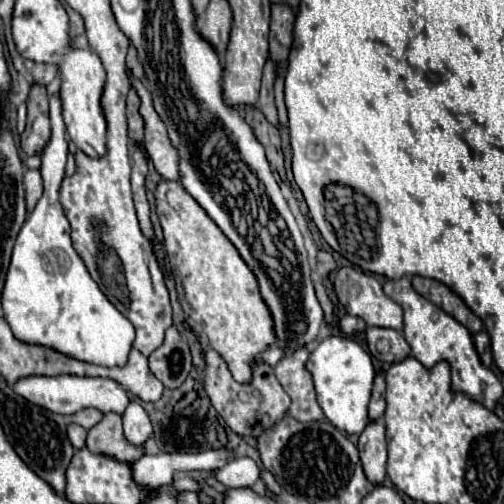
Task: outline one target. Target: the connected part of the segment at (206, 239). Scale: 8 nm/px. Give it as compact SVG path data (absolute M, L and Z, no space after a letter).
M160 180L154 190L154 204L182 310L224 358L234 380L246 384L252 378L254 360L276 342L272 316L258 292L256 276L252 276L234 244L178 182Z

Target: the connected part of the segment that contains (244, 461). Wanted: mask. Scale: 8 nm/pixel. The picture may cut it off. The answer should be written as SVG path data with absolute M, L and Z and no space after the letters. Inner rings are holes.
M234 458L224 468L216 470L216 478L228 488L252 486L260 476L260 468L252 458Z

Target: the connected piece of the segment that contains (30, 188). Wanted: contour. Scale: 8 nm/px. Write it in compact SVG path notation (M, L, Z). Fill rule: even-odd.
M26 170L24 186L26 186L26 208L30 212L42 196L42 176L40 176L40 172L38 170Z

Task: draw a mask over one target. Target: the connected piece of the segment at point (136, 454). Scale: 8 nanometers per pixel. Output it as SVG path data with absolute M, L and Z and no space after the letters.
M114 412L104 414L104 418L88 430L86 446L92 452L104 452L120 462L138 460L146 452L144 446L134 446L126 440L122 432L122 418Z

